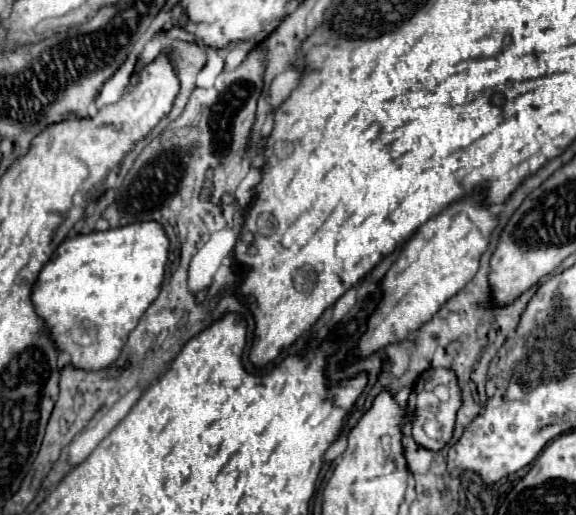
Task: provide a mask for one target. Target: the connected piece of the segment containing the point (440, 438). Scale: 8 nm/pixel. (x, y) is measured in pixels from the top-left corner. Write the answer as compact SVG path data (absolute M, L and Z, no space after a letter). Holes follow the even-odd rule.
M450 369L430 371L424 377L424 389L418 391L418 395L416 395L416 411L414 411L414 423L412 423L412 437L414 437L414 441L420 447L426 447L426 449L432 449L432 451L442 449L450 441L450 437L452 437L454 421L456 421L456 411L458 411L460 403L462 401L460 401L458 381L454 379L454 373ZM430 421L436 421L438 423L438 433L436 435L430 435L426 431L426 425Z

